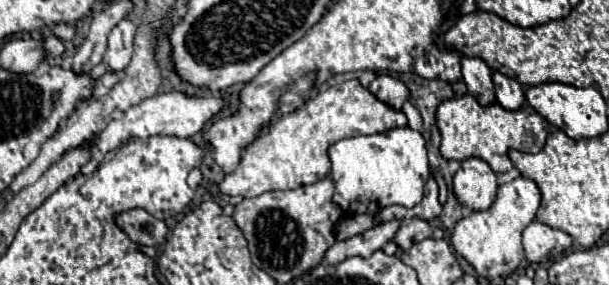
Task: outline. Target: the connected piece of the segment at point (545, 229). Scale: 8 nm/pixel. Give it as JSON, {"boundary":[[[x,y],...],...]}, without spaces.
{"boundary":[[[532,221],[524,233],[522,243],[526,251],[526,259],[530,263],[546,263],[566,249],[572,247],[572,237],[560,229],[552,229],[540,221]]]}

